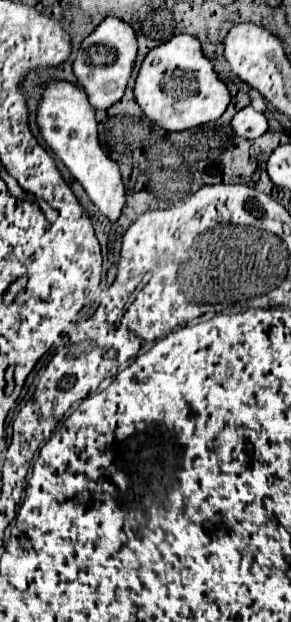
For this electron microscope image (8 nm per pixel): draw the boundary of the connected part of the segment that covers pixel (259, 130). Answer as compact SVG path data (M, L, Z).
M251 105L237 111L235 117L231 119L231 129L235 135L243 139L257 139L267 131L267 119L263 113L255 111Z

